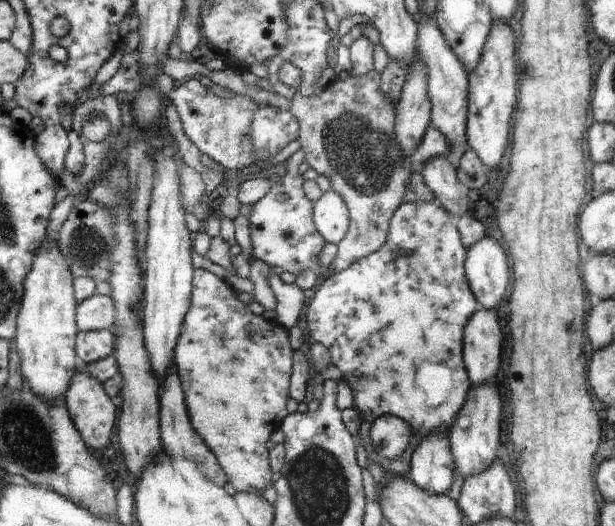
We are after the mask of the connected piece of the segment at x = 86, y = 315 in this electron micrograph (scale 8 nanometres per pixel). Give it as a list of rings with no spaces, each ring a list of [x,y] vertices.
[[[98,294],[90,296],[77,305],[75,317],[78,331],[114,329],[115,305],[110,296]]]

